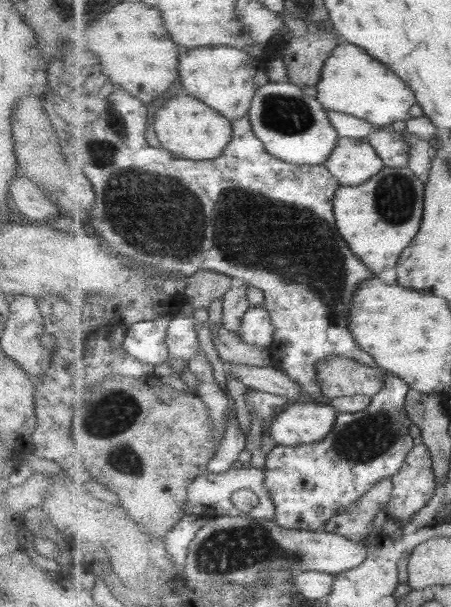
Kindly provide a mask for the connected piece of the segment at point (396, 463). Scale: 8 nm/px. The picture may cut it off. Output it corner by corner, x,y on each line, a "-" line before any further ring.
386,371
384,373
386,379
383,390
372,400
372,405
353,415
349,412
339,414
333,431
321,442
301,446
278,444
265,456
266,486
276,508
274,521
279,526
313,532
322,530
329,519
357,503
371,488
380,484
381,480
392,478
400,472
407,455
415,446
414,436
410,432
413,421
406,410
410,386
400,377

